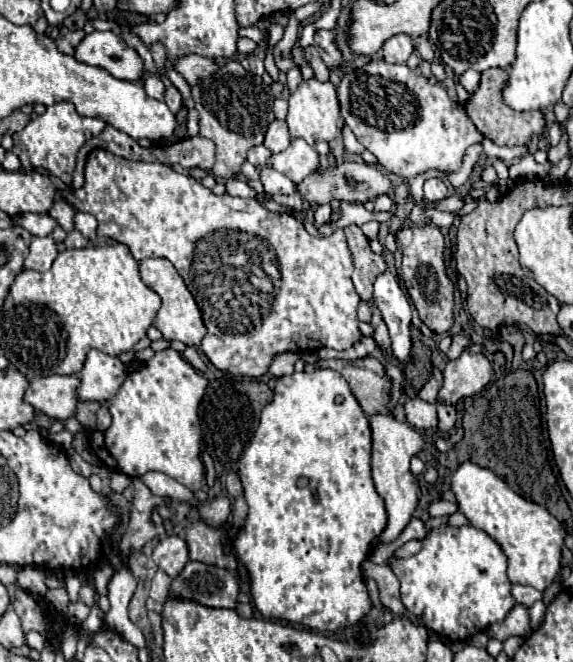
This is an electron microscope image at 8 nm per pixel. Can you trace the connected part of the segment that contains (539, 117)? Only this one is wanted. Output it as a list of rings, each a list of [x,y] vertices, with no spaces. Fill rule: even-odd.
[[[488,69],[482,73],[482,81],[478,91],[466,101],[466,113],[476,125],[476,129],[490,141],[494,141],[498,147],[512,147],[512,145],[524,145],[530,141],[530,137],[542,133],[544,129],[544,115],[540,111],[526,111],[518,113],[504,105],[500,97],[500,87],[508,79],[508,75],[502,69]]]

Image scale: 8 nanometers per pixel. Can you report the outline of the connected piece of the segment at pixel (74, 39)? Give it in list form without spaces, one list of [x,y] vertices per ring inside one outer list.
[[[62,25],[60,31],[58,31],[58,37],[56,37],[58,51],[60,51],[60,53],[66,53],[66,55],[72,55],[74,49],[76,49],[76,45],[82,41],[84,35],[86,35],[86,33],[84,33],[82,29],[72,31],[72,29],[68,29],[68,27]]]

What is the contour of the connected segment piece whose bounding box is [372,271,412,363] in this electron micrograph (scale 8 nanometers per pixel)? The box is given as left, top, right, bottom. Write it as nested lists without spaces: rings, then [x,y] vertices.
[[[384,271],[374,281],[374,305],[382,313],[382,319],[388,327],[390,339],[392,339],[392,351],[400,363],[408,361],[410,357],[410,317],[412,307],[408,303],[408,297],[398,285],[398,279]]]

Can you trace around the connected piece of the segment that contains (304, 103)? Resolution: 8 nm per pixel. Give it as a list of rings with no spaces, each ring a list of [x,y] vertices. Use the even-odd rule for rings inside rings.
[[[312,77],[302,81],[298,89],[290,95],[290,107],[286,115],[290,137],[300,137],[308,145],[314,145],[316,141],[332,141],[338,135],[338,117],[340,117],[340,105],[332,81],[322,83],[316,77]]]

